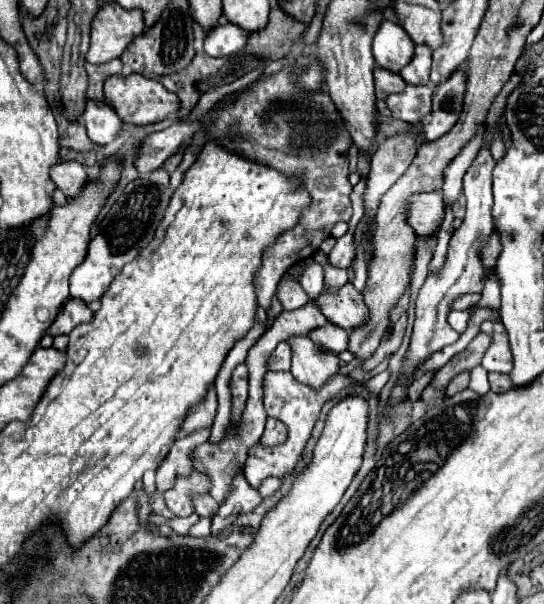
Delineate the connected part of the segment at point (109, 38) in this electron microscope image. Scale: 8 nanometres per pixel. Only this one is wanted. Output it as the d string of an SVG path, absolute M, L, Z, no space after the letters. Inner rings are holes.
M102 3L90 23L90 63L108 63L146 29L140 9L124 9L118 3Z

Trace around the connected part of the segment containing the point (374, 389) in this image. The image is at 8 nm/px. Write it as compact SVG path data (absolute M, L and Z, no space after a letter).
M386 369L386 371L382 371L382 373L374 375L374 377L370 377L370 379L366 381L366 389L368 389L370 393L378 393L378 391L388 383L388 379L390 379L390 371Z

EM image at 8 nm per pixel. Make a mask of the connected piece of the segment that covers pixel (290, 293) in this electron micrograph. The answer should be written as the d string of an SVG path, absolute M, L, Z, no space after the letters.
M286 277L280 281L280 303L284 305L284 309L300 309L308 303L308 295L300 287L300 281Z

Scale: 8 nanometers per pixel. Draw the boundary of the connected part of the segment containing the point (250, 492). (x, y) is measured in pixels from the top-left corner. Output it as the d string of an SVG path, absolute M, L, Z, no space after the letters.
M242 469L236 473L236 477L232 479L232 489L226 495L226 499L220 503L216 515L212 517L212 533L220 533L222 529L230 527L238 515L252 511L258 503L262 501L258 489L252 489L246 481L244 481L244 473Z

